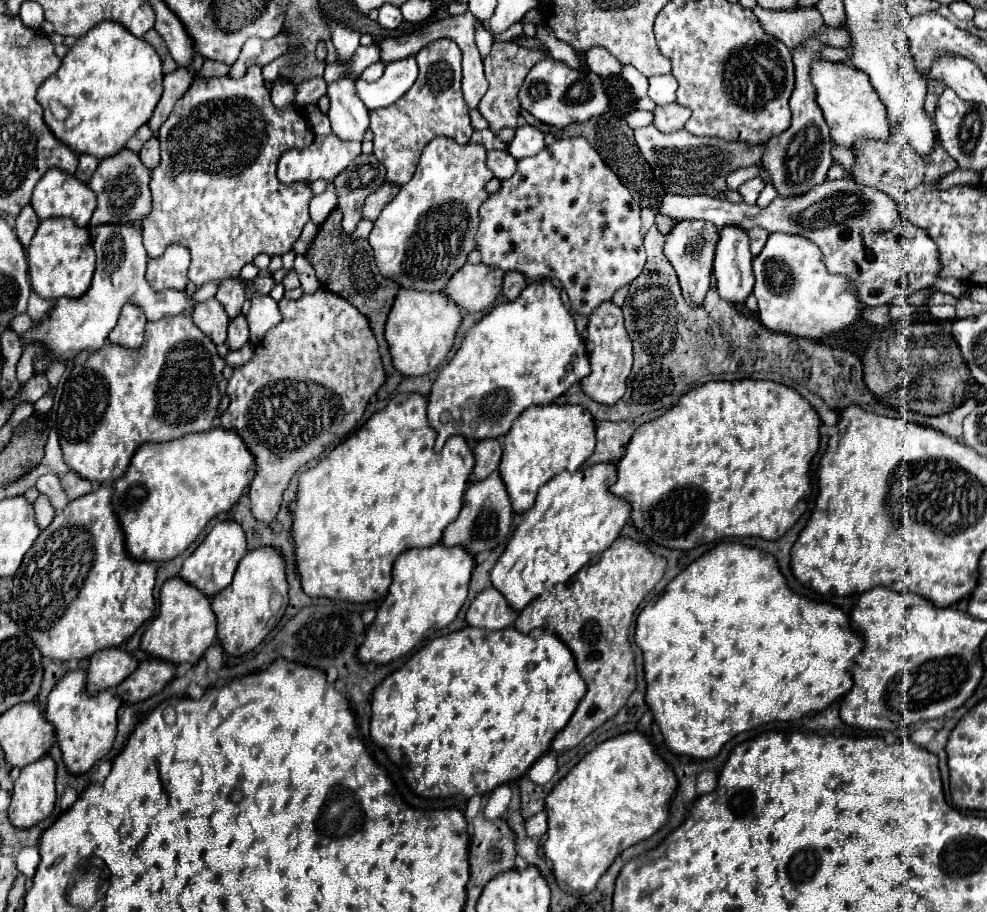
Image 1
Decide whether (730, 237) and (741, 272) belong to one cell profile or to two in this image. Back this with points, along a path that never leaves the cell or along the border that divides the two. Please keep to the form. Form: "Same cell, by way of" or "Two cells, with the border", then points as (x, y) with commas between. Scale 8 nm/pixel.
Same cell, by way of (743, 237)

